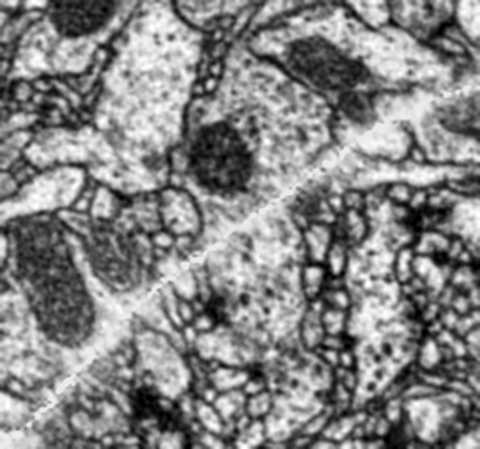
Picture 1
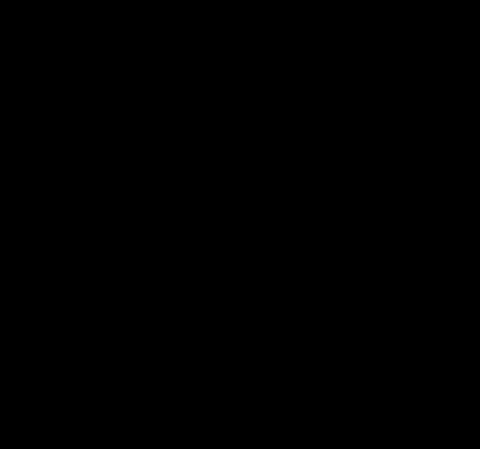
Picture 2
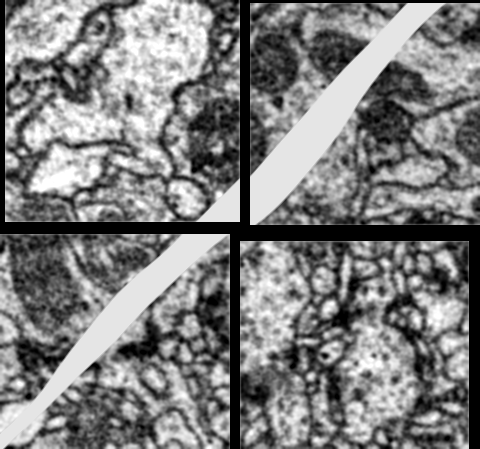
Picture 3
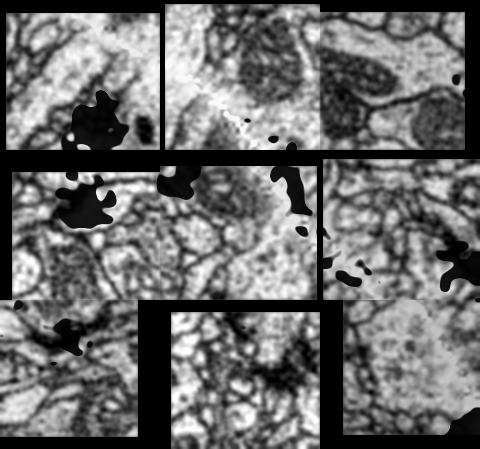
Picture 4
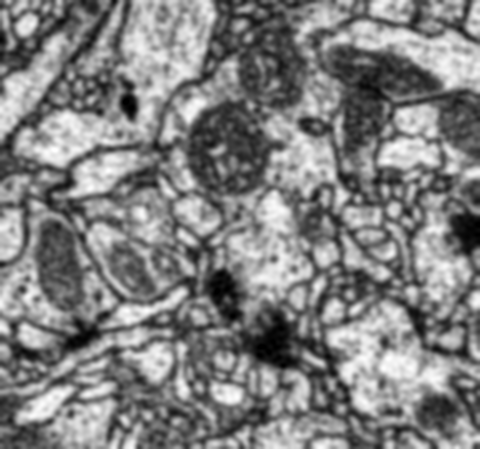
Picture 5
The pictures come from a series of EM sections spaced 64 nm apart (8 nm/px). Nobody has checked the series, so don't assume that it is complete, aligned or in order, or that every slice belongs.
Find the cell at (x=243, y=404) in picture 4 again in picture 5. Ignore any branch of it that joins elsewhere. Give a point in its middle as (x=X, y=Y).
(x=223, y=394)

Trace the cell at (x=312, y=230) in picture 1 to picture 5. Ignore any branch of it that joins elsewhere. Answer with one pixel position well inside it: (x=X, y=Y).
(x=326, y=252)

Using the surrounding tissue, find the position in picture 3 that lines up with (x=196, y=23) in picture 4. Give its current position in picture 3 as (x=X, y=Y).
(x=196, y=18)

